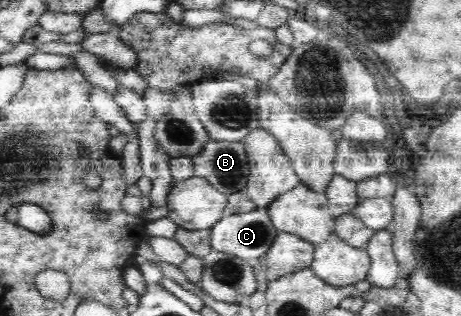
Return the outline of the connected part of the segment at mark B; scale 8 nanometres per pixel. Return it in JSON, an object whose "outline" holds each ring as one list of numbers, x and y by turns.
{"outline":[[209,138,200,152,191,156,191,170,194,175,208,179,212,186,226,196,243,191,249,177,248,157,244,142]]}

